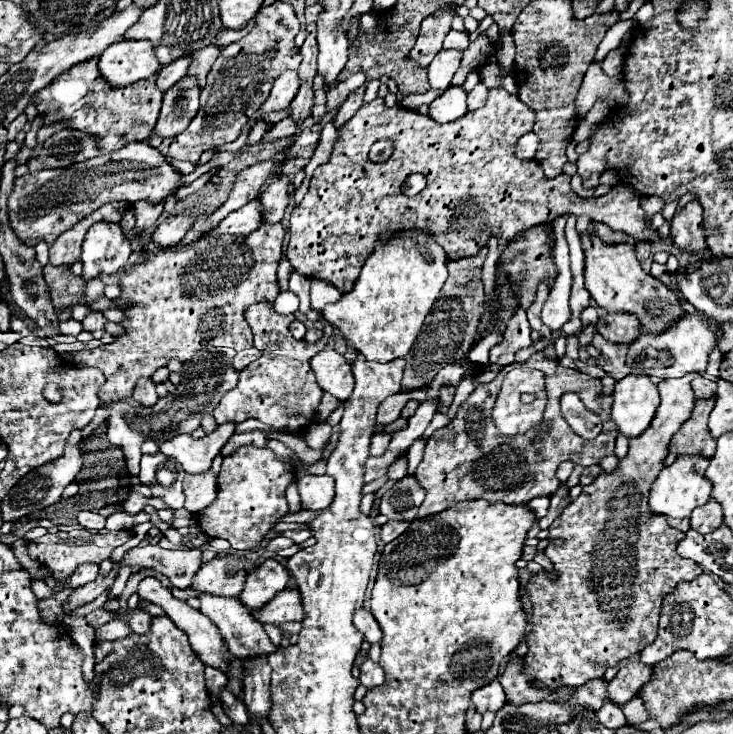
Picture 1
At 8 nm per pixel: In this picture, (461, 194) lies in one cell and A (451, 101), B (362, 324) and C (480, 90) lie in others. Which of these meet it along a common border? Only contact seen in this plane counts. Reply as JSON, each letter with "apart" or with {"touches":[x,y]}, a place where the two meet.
{"A":{"touches":[448,122]},"B":{"touches":[394,232]},"C":{"touches":[483,105]}}

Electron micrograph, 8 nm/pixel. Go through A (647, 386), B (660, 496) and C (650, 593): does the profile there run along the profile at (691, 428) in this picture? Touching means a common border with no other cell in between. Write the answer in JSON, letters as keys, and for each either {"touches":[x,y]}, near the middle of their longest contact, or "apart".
{"A":"apart","B":{"touches":[695,455]},"C":{"touches":[681,426]}}

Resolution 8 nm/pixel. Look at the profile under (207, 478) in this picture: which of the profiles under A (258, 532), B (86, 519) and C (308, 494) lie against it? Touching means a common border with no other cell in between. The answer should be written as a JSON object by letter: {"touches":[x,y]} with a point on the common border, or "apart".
{"A":{"touches":[215,497]},"B":"apart","C":"apart"}

